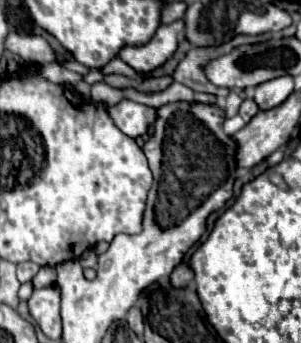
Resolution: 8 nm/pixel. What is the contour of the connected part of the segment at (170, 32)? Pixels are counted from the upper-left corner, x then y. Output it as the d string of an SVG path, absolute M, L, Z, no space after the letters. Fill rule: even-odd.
M181 20L167 26L159 26L151 42L143 46L123 46L119 58L137 72L149 72L173 56L173 52L177 50L177 36L181 34L181 30L183 30Z

